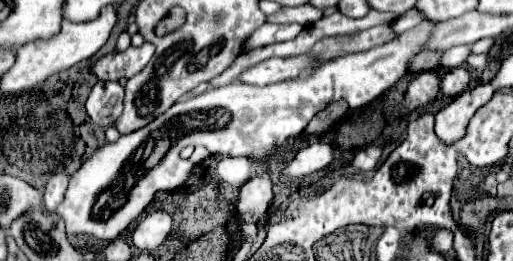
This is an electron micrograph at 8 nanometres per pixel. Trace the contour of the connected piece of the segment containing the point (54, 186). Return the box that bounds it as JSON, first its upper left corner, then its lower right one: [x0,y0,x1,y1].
[44,173,68,211]

